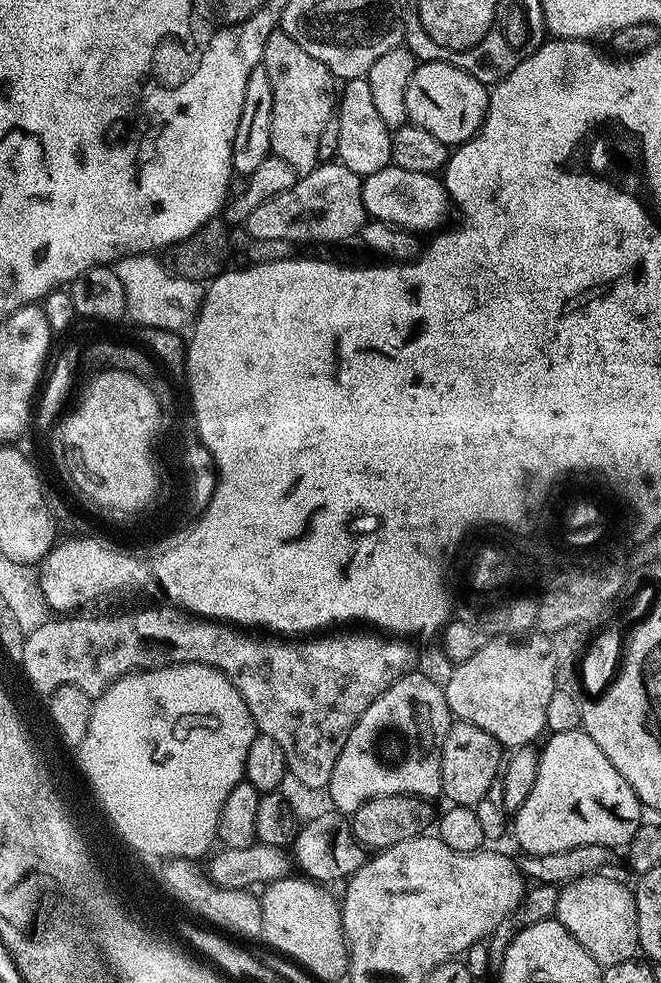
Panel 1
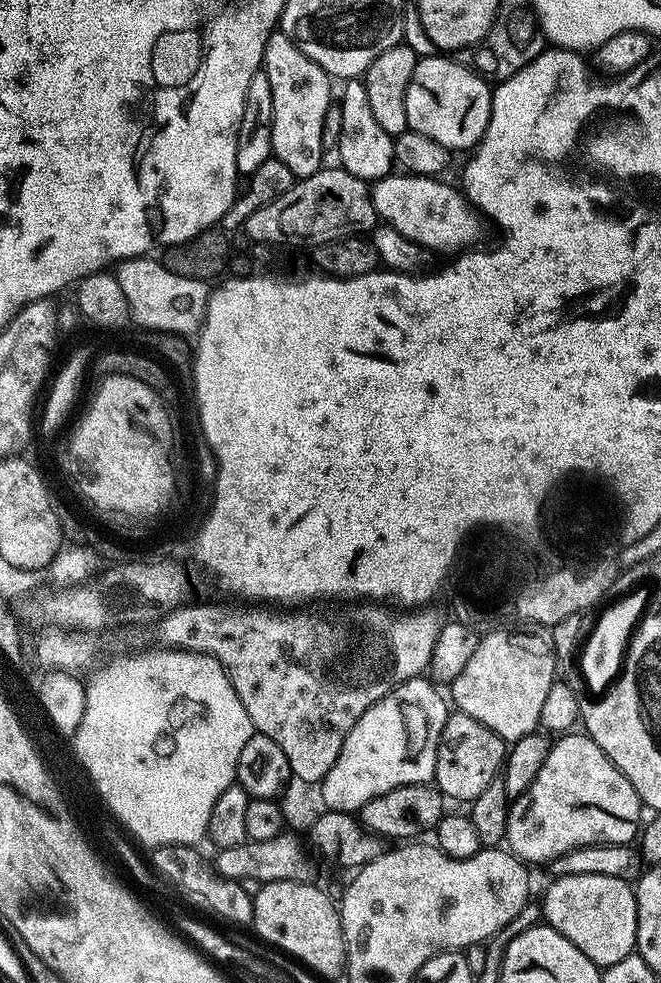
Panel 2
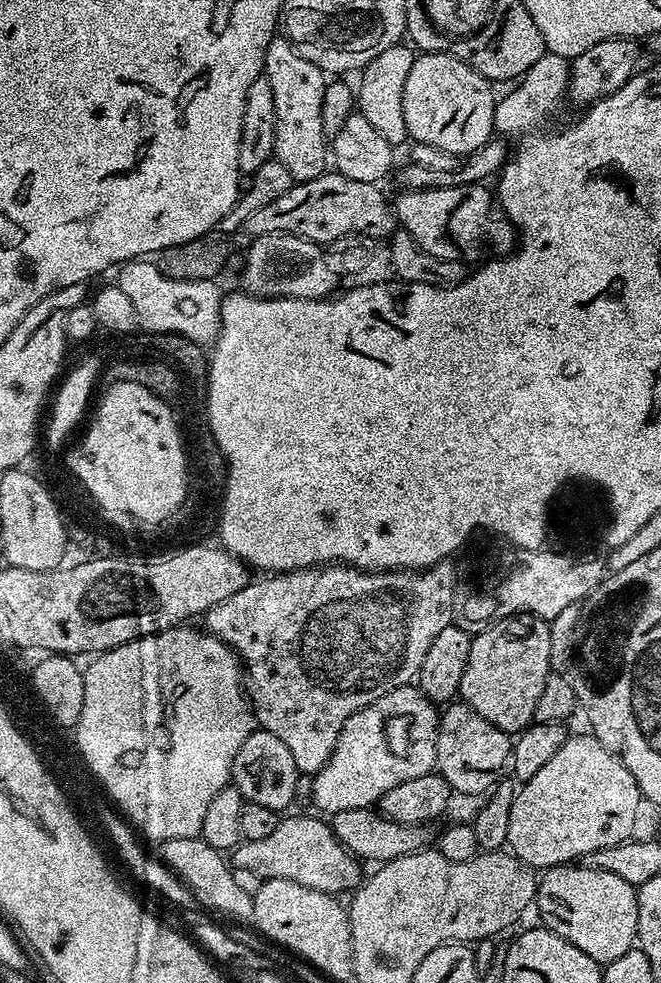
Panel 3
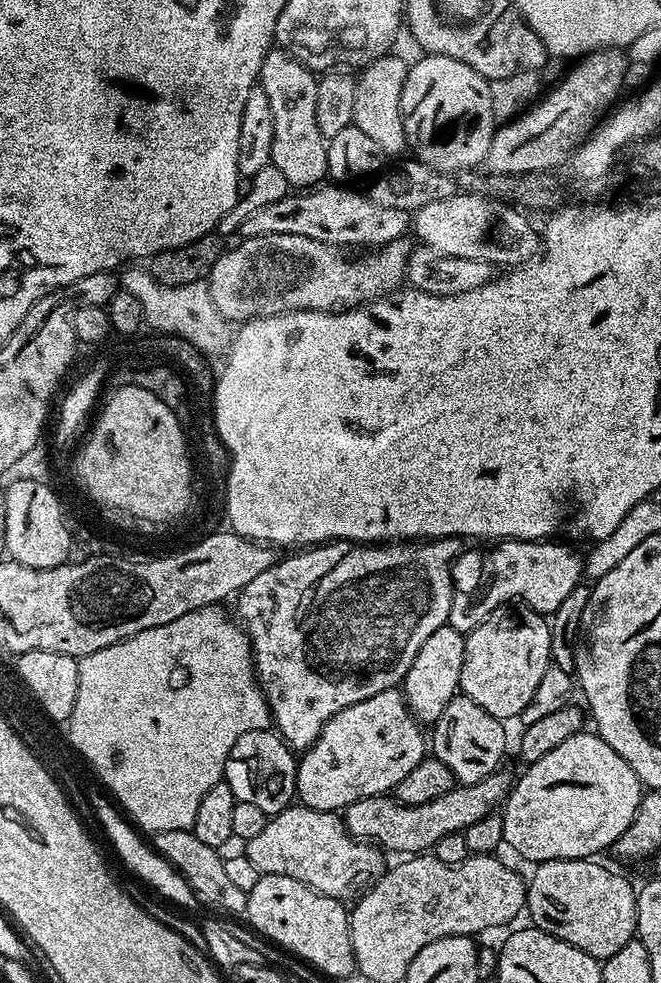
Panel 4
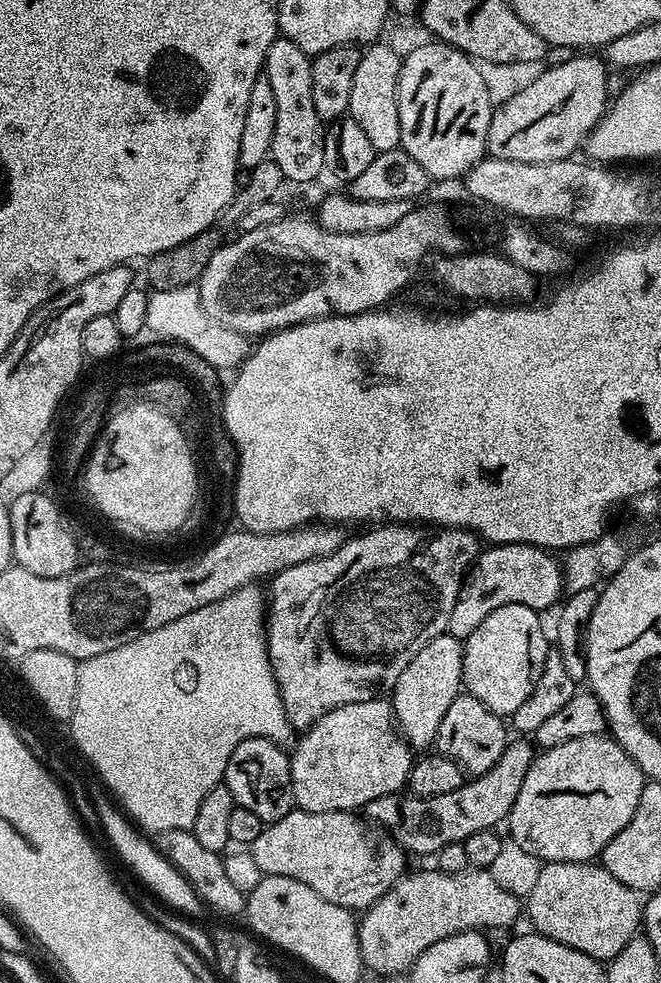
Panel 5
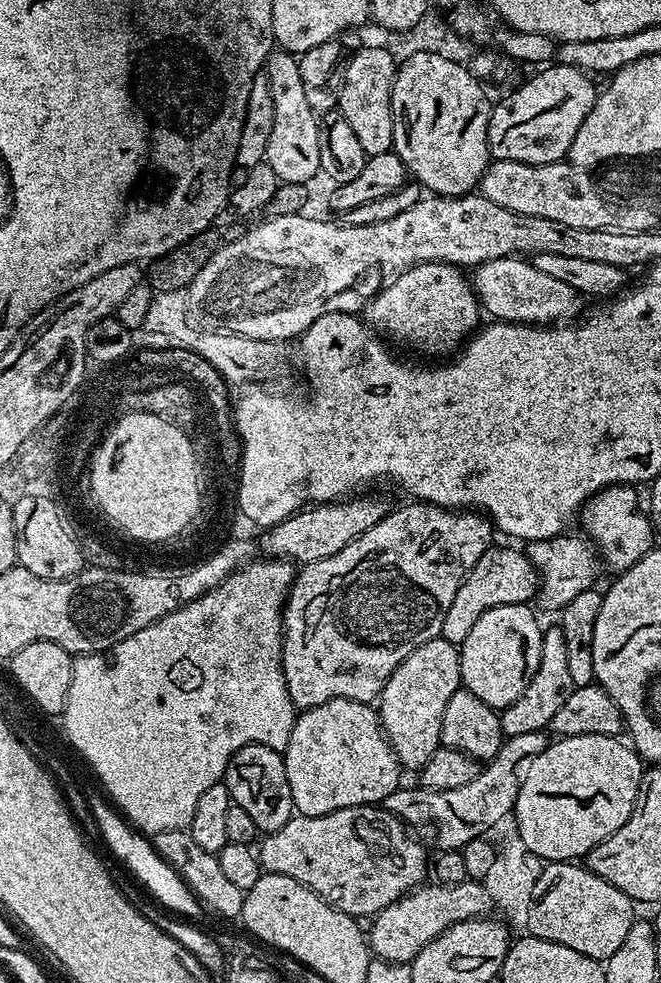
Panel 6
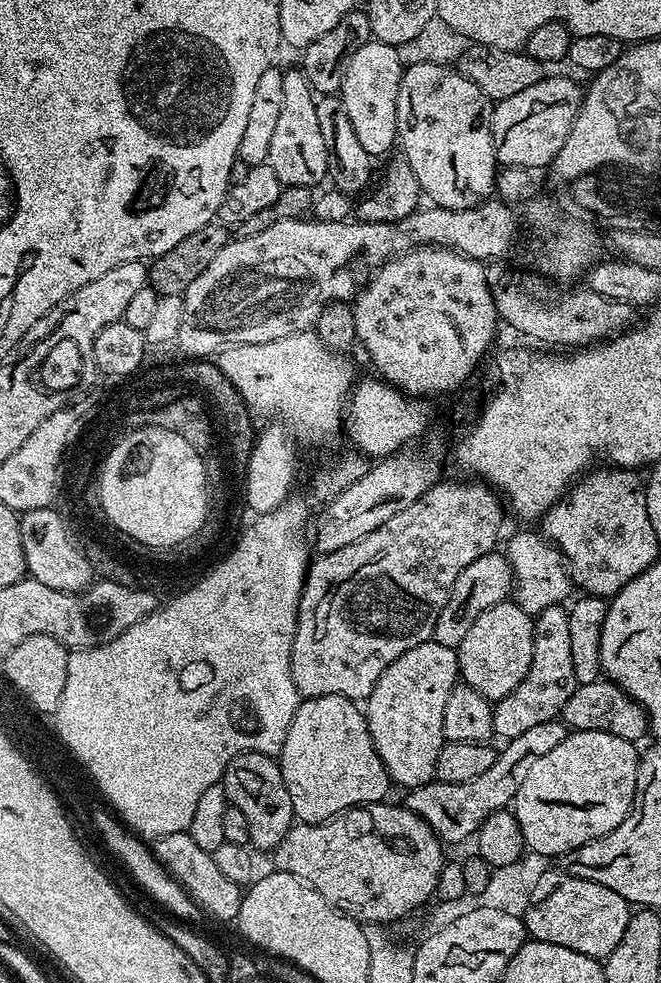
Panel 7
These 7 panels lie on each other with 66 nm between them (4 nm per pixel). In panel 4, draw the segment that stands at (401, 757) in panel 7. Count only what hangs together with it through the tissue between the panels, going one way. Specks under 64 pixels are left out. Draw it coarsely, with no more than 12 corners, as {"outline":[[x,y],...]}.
{"outline":[[439,628],[404,675],[408,710],[431,726],[460,692],[465,633]]}

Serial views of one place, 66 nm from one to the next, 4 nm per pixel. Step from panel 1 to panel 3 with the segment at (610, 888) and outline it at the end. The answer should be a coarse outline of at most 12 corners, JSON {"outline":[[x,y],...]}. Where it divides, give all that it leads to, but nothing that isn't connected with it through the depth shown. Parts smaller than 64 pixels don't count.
{"outline":[[569,862],[547,869],[535,911],[603,966],[636,944],[637,889]]}

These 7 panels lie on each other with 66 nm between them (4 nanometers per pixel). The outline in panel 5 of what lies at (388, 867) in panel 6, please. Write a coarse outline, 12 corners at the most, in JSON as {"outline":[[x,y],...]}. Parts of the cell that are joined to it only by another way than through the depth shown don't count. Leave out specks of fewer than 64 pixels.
{"outline":[[290,810],[250,846],[265,876],[366,910],[406,853],[351,812]]}

